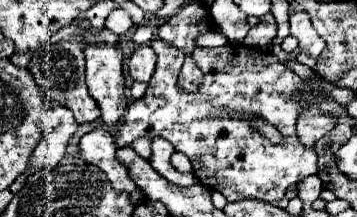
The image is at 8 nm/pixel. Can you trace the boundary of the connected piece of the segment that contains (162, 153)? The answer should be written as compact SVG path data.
M156 137L152 139L152 157L150 157L150 163L152 167L170 183L176 183L178 187L190 187L194 183L198 183L198 179L192 175L192 173L178 173L172 163L170 163L170 157L176 149L172 147L172 143Z

